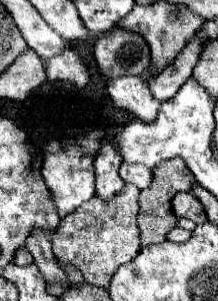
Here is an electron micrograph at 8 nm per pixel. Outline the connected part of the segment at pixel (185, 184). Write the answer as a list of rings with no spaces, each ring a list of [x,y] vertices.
[[[175,157],[171,161],[161,161],[155,169],[153,169],[153,183],[149,189],[143,189],[139,195],[139,217],[137,223],[141,227],[141,245],[153,245],[153,243],[163,243],[167,233],[177,227],[177,217],[171,209],[171,199],[181,193],[181,191],[191,191],[193,189],[195,177],[189,171],[189,167],[185,165],[185,161],[181,157]]]

